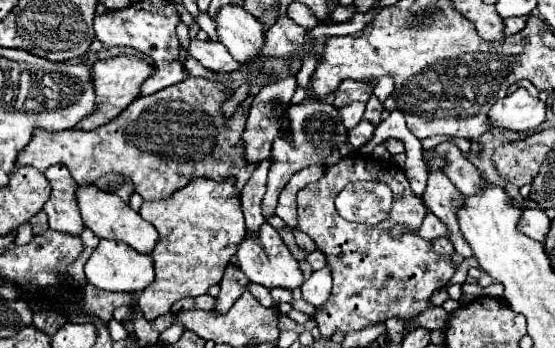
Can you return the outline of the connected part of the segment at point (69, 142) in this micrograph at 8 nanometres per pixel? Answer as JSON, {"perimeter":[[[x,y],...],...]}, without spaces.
{"perimeter":[[[188,77],[174,87],[136,99],[118,117],[98,129],[70,129],[56,133],[34,129],[30,143],[16,157],[16,167],[32,165],[38,171],[46,171],[48,167],[62,163],[70,169],[78,185],[94,183],[106,173],[120,173],[132,179],[136,193],[144,201],[166,199],[198,177],[214,181],[236,177],[236,191],[240,193],[258,165],[244,159],[242,133],[248,111],[238,105],[232,117],[224,117],[222,105],[230,97],[232,91],[220,91],[220,85],[208,79]]]}

